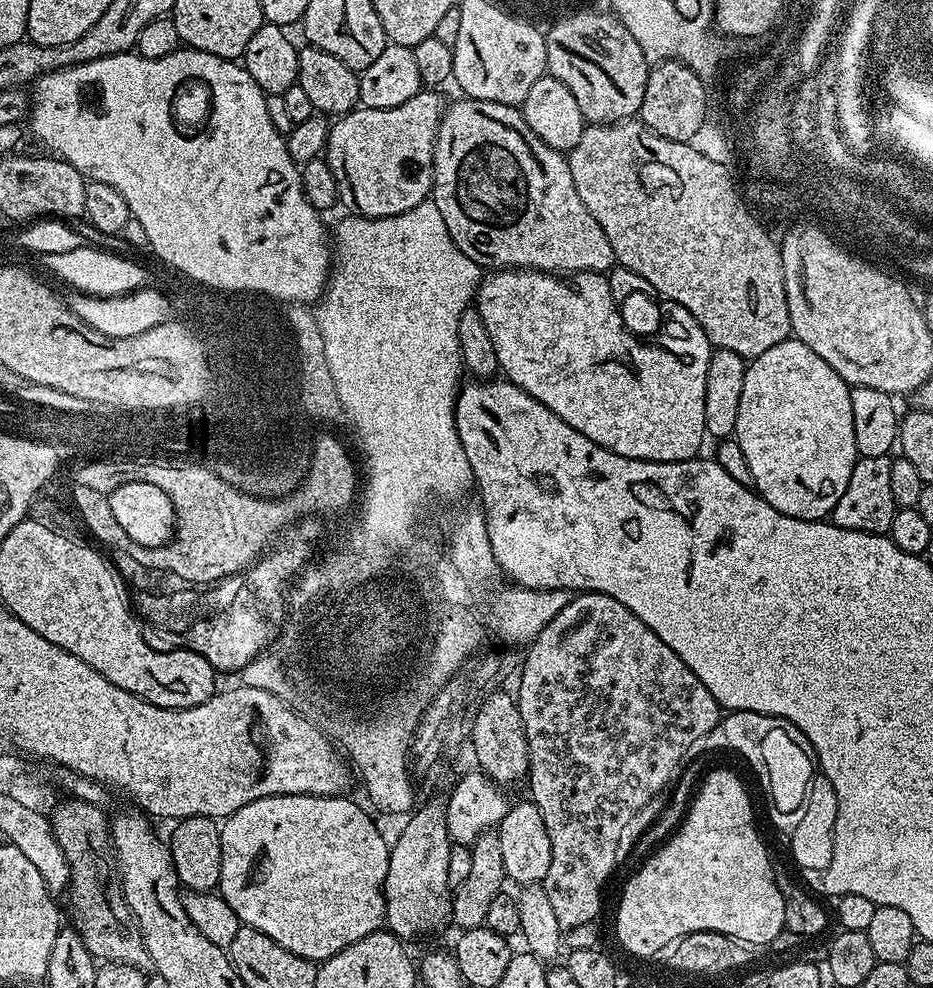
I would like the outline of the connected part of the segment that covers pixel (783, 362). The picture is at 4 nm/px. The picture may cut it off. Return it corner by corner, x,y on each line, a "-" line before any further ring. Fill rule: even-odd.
798,339
783,340
778,342
778,346
770,346
770,350
766,350
766,354
751,357
746,370
746,378
742,382
742,398
738,402
738,422
734,439
742,450
742,458
746,458
746,466
750,466
754,490
763,500
770,502
770,506
774,506
774,510
799,520
824,520
831,517
834,506
838,506
838,498
842,498
846,485
850,482
850,474
858,459
854,442
854,414
850,411
851,393
852,388
818,354
814,354
809,346
804,345

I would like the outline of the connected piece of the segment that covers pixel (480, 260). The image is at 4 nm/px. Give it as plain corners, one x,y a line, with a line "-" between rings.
459,99
445,107
438,126
430,195
458,250
484,270
533,268
536,272
557,274
611,272
616,255
606,234
602,234
602,226
594,222
590,210
586,210
582,198
578,198
578,190
574,190
574,178
570,178
565,153
546,146
546,142
526,126
526,118
519,107
502,102

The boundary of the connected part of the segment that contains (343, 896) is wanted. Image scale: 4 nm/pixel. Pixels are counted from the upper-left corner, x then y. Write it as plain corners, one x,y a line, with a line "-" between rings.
271,796
258,798
233,816
227,817
220,824
220,841
222,842
222,874
220,875
219,895
238,914
241,925
258,930
266,934
266,938
274,938
278,946
290,950
290,954
298,954
302,958
313,962
329,960
338,950
346,950
366,934
374,934
385,927
384,918
384,883
388,869
389,841
384,841
382,833
376,829
376,824
355,804
344,796

